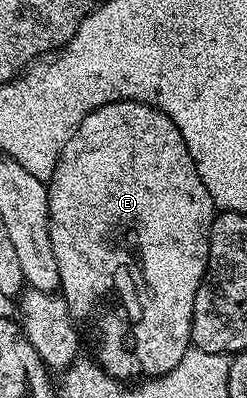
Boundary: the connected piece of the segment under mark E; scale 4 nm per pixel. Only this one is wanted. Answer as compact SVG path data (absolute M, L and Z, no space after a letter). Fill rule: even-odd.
M123 101L109 103L84 117L84 121L74 131L74 135L58 155L58 164L54 176L48 181L50 193L50 236L52 237L52 253L56 253L56 265L60 265L60 294L66 300L70 316L74 322L86 327L94 334L98 342L97 362L114 378L123 381L134 381L139 377L163 375L176 365L180 365L180 357L191 350L190 330L192 329L192 313L196 293L202 284L208 261L210 248L210 230L214 224L216 208L208 189L204 189L204 181L200 181L200 173L184 145L184 137L180 137L180 129L162 111L150 107L146 103Z

